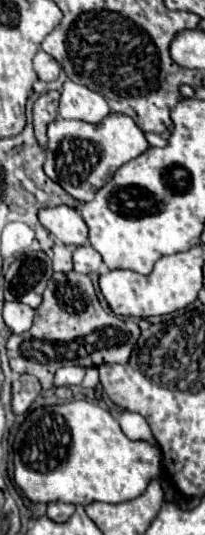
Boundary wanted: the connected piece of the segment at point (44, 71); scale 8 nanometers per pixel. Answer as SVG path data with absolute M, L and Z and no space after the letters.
M38 51L34 57L34 71L38 75L40 81L56 81L58 73L60 73L60 65L56 59L52 59L48 53Z

